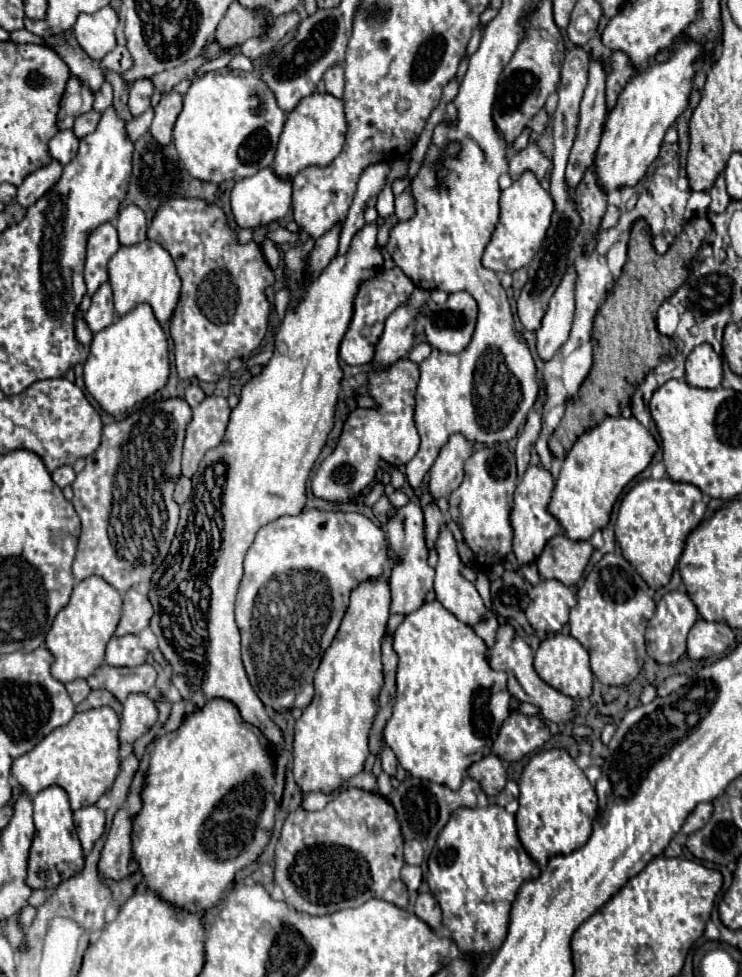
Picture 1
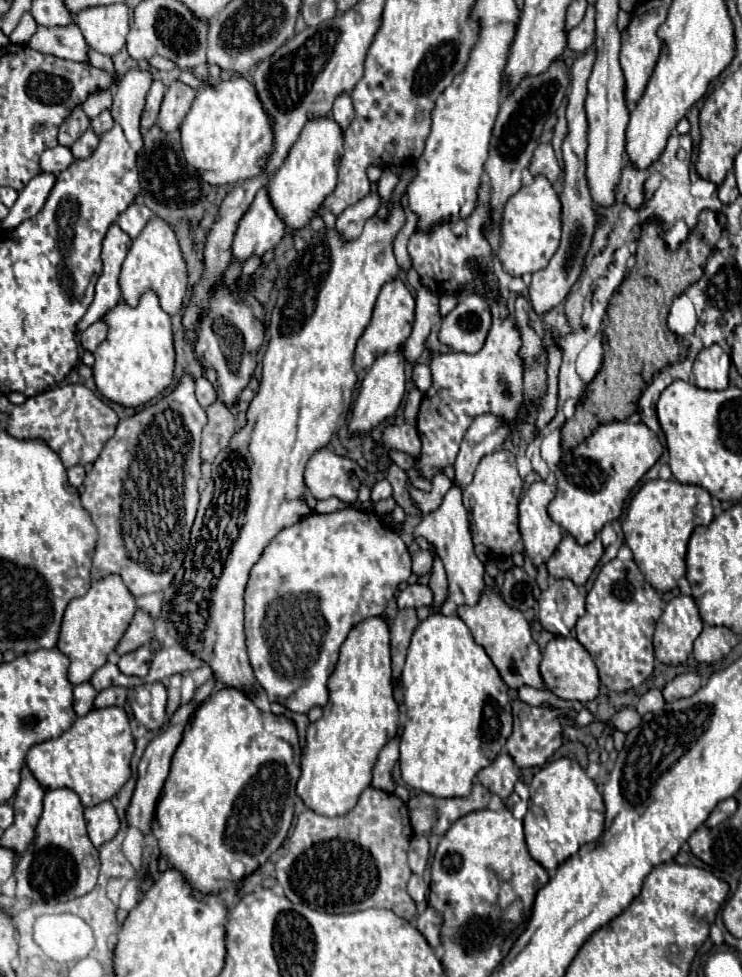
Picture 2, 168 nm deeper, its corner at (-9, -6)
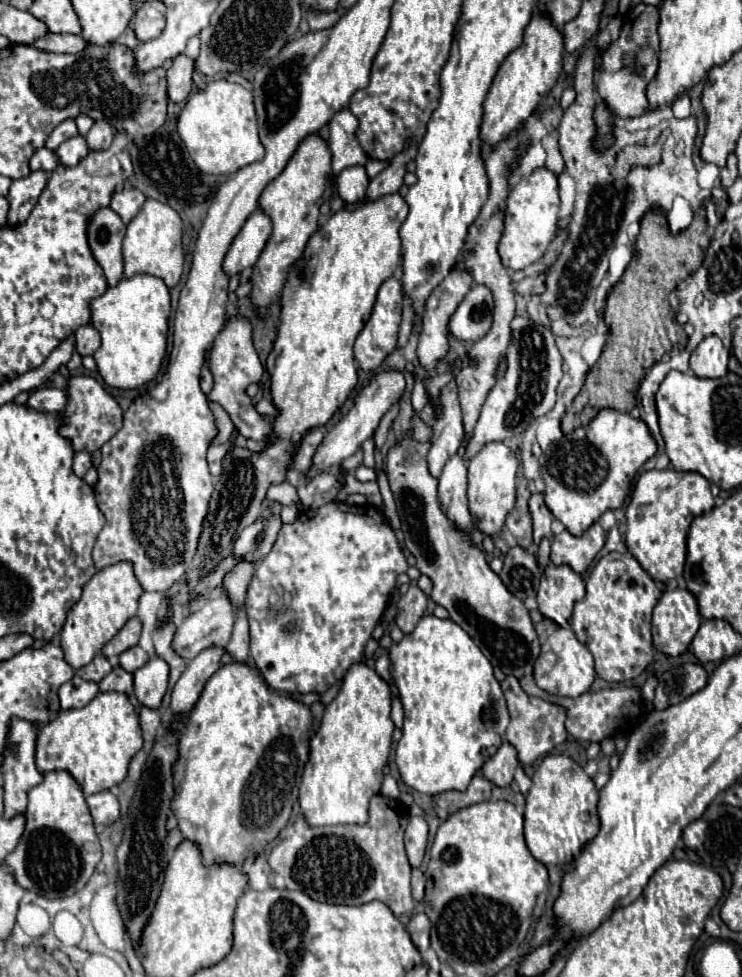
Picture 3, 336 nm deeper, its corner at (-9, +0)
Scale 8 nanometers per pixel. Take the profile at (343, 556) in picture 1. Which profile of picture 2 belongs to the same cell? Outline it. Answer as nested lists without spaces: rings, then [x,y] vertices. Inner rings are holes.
[[[351,507],[327,515],[313,511],[299,523],[285,527],[251,569],[245,591],[249,661],[257,681],[267,691],[269,701],[283,703],[305,683],[305,709],[311,709],[313,705],[323,707],[329,699],[327,681],[337,667],[339,649],[349,631],[369,617],[383,615],[397,585],[409,577],[411,555],[407,545],[375,511],[357,511]]]

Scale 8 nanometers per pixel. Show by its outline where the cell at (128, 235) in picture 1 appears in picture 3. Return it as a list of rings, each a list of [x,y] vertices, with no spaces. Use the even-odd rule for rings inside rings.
[[[123,189],[111,197],[111,209],[123,219],[123,223],[129,223],[141,211],[143,203],[145,195],[139,189]]]

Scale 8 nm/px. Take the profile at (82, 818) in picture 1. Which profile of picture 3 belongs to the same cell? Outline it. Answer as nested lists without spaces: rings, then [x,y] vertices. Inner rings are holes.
[[[101,791],[87,797],[87,805],[95,825],[113,825],[119,819],[119,801],[111,791]]]

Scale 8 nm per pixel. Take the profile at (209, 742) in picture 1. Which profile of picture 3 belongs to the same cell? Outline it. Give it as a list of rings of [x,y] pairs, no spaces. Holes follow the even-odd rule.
[[[229,663],[219,667],[219,671],[207,681],[197,705],[193,707],[193,713],[189,713],[185,729],[179,733],[179,757],[173,765],[173,787],[175,787],[175,799],[171,803],[171,809],[177,817],[177,829],[181,831],[183,839],[193,841],[195,845],[199,845],[201,849],[201,857],[203,857],[203,865],[239,865],[243,863],[243,859],[253,851],[253,853],[261,853],[277,835],[279,831],[287,825],[293,803],[297,801],[297,791],[301,785],[301,773],[303,767],[307,763],[309,757],[309,725],[311,725],[311,711],[309,707],[293,701],[287,695],[275,693],[267,687],[267,683],[263,681],[263,677],[259,675],[259,671],[255,667],[243,665],[243,663]]]

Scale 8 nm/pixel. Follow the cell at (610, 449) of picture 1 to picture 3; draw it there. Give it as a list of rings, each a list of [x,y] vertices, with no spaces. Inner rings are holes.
[[[601,409],[597,417],[553,443],[545,453],[545,505],[575,537],[583,535],[605,511],[619,509],[629,493],[629,487],[647,459],[657,451],[647,425],[641,419],[629,417],[615,409]]]

